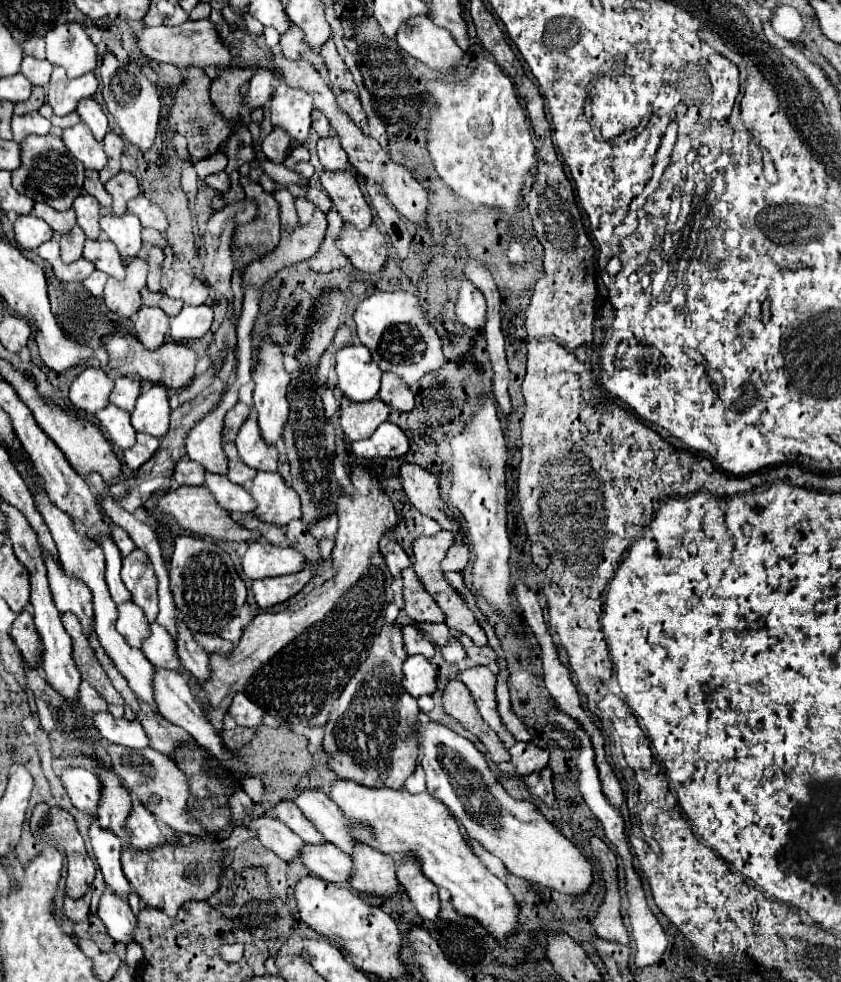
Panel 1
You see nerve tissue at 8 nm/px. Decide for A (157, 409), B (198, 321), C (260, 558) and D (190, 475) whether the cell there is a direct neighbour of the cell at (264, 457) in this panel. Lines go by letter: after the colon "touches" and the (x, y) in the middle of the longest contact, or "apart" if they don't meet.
A: apart
B: apart
C: apart
D: apart

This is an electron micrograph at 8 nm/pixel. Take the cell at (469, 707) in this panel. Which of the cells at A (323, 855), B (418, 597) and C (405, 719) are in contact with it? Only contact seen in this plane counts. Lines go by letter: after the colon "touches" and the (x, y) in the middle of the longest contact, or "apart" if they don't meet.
A: apart
B: apart
C: apart

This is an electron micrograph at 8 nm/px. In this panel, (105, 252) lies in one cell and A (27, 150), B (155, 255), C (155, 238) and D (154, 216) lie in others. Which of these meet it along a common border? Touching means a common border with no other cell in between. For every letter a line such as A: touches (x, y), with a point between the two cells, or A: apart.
A: apart
B: apart
C: apart
D: apart

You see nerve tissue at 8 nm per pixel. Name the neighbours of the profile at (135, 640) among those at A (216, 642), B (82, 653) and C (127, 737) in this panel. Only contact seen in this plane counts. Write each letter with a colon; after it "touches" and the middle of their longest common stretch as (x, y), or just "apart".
A: apart
B: apart
C: apart

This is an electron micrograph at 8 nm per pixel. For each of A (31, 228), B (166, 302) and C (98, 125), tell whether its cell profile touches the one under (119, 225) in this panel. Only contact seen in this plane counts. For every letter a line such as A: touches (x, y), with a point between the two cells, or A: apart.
A: apart
B: apart
C: apart

